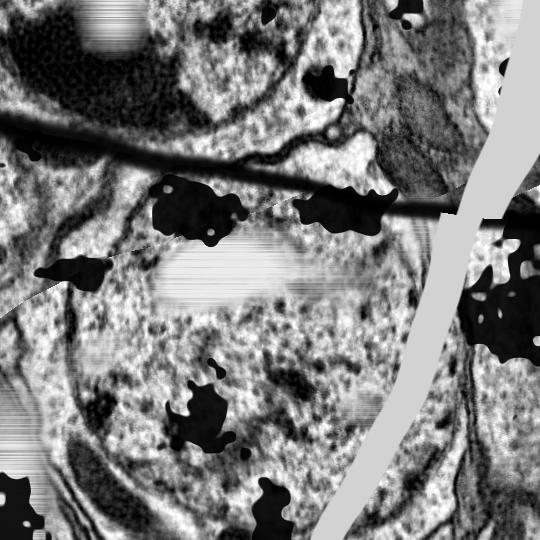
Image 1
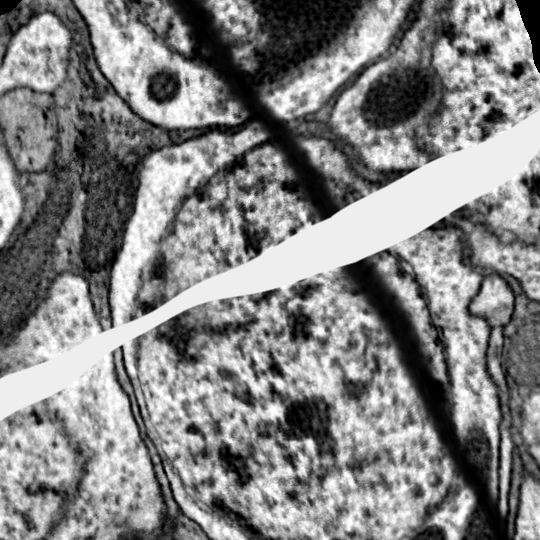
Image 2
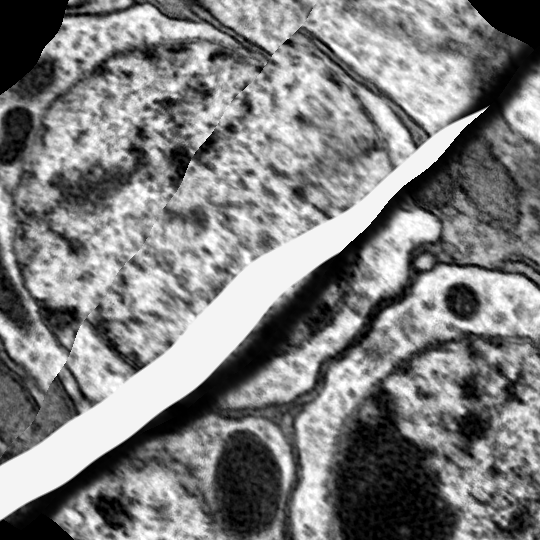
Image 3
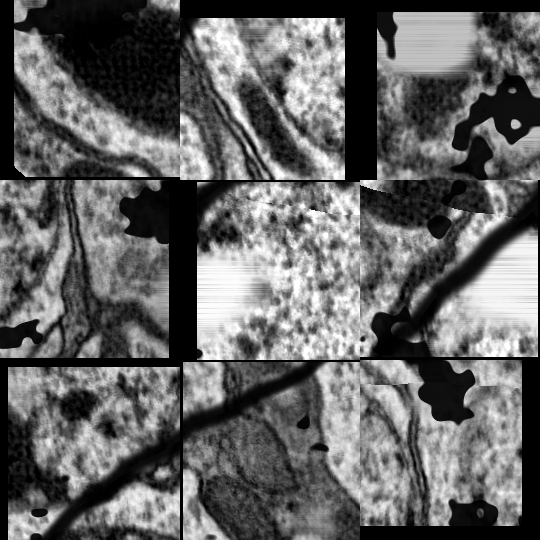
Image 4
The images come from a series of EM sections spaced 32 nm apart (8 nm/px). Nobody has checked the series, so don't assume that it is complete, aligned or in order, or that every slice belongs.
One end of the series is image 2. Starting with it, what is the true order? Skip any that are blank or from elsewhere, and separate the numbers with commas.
2, 1, 3, 4

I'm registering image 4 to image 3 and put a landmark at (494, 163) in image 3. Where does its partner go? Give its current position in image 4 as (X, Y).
(282, 461)

